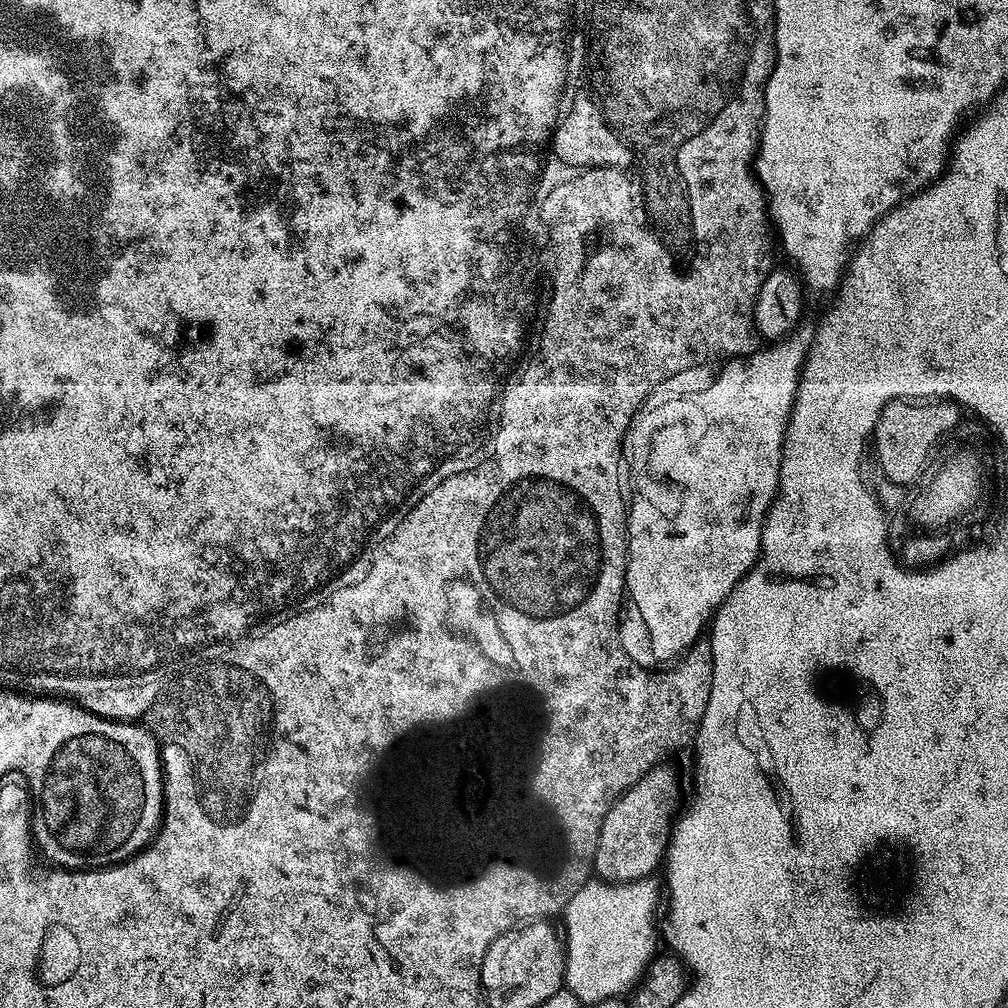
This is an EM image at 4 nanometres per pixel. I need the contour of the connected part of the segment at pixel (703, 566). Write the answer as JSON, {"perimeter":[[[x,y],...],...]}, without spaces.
{"perimeter":[[[807,322],[801,323],[791,335],[782,340],[777,340],[771,346],[761,347],[749,356],[727,361],[720,374],[706,387],[702,386],[697,389],[700,393],[700,402],[704,400],[704,406],[708,402],[708,414],[710,418],[716,416],[716,446],[720,450],[720,460],[716,460],[716,472],[710,474],[710,486],[706,484],[700,500],[698,496],[688,496],[688,502],[684,504],[684,512],[680,514],[678,522],[668,528],[666,532],[660,534],[649,534],[648,532],[639,533],[638,539],[632,538],[628,541],[628,569],[622,574],[623,581],[626,583],[626,594],[632,598],[645,628],[648,630],[648,642],[653,656],[658,660],[673,661],[687,653],[688,649],[705,635],[706,629],[711,625],[712,618],[719,608],[724,604],[724,599],[738,586],[738,582],[747,574],[751,568],[756,565],[760,558],[760,543],[762,542],[764,519],[768,517],[772,503],[775,502],[780,490],[780,467],[782,466],[782,450],[784,449],[784,435],[788,432],[788,423],[792,417],[792,408],[796,405],[796,392],[800,389],[802,381],[802,369],[808,361],[808,351],[812,349],[814,339],[813,325]]]}

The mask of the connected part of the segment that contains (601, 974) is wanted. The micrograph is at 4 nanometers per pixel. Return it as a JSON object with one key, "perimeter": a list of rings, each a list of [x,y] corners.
{"perimeter":[[[647,879],[632,880],[629,884],[589,882],[564,907],[564,982],[581,1005],[594,1006],[603,1000],[623,997],[657,955],[656,888],[648,883],[652,882]]]}

